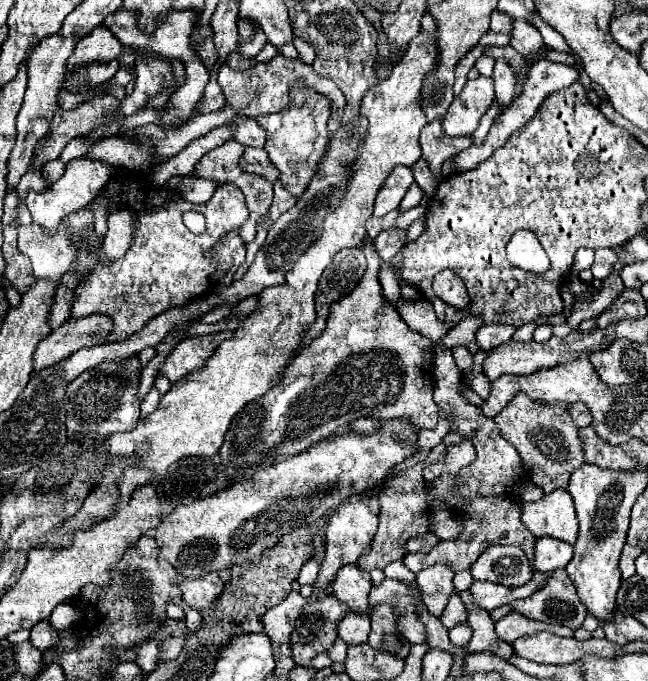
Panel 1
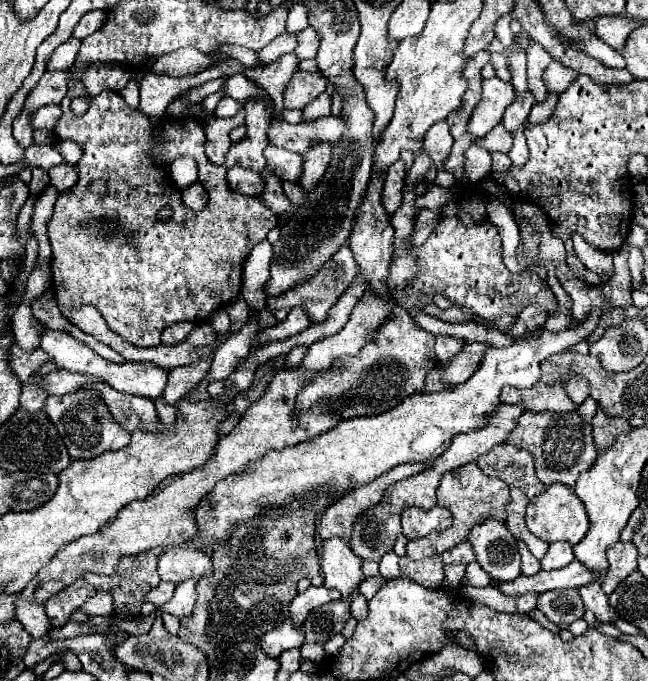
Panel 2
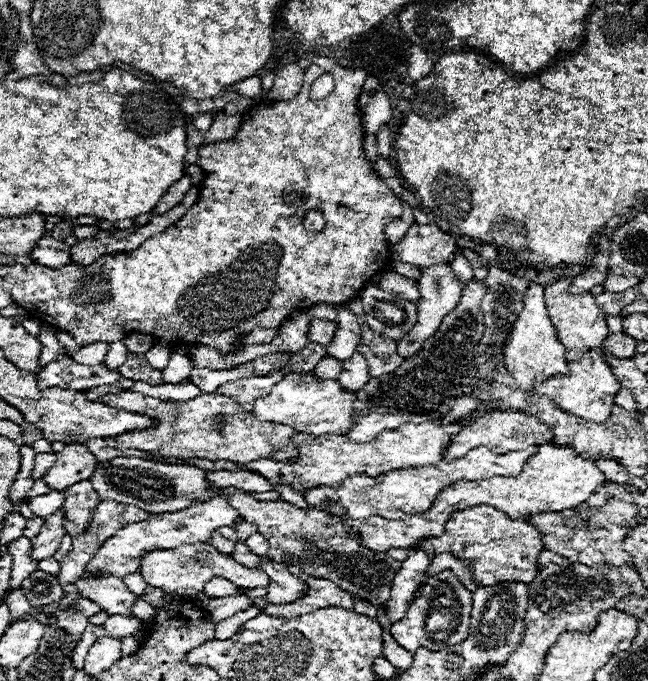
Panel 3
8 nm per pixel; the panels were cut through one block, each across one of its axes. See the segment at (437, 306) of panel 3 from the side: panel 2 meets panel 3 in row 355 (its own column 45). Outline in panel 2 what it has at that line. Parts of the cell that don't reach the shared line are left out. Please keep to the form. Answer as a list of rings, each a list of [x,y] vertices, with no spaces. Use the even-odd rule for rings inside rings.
[[[72,392],[66,396],[48,396],[44,402],[44,412],[56,426],[58,434],[62,436],[68,454],[72,460],[84,460],[94,458],[102,452],[116,452],[130,444],[130,434],[112,420],[112,414],[108,408],[104,408],[104,402],[98,396],[92,396],[92,392]]]

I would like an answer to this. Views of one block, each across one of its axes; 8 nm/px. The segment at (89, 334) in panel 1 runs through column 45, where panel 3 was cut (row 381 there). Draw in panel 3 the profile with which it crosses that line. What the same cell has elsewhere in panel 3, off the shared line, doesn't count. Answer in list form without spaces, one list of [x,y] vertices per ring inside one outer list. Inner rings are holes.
[[[356,352],[352,360],[346,360],[342,366],[342,372],[338,374],[338,382],[346,390],[360,390],[368,380],[370,380],[368,362],[360,352]]]

